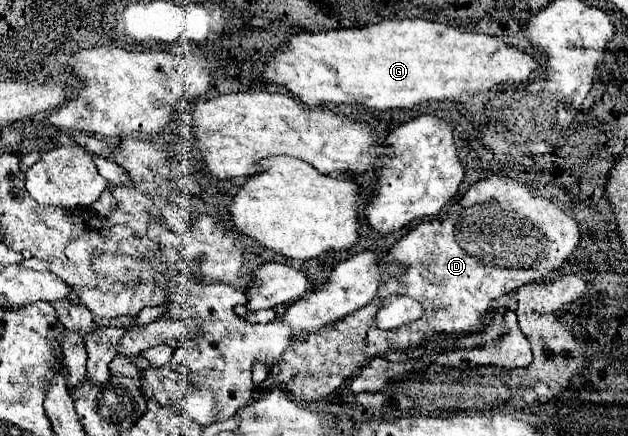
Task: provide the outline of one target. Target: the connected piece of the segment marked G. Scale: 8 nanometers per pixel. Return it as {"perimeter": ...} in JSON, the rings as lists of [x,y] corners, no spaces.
{"perimeter":[[[385,20],[385,22],[379,22],[379,24],[373,24],[373,26],[367,26],[367,28],[341,28],[341,30],[327,30],[327,32],[315,32],[315,34],[309,34],[309,32],[301,32],[297,36],[293,36],[285,46],[283,46],[283,52],[279,52],[279,56],[275,56],[273,60],[269,60],[269,64],[265,66],[263,70],[263,80],[267,82],[275,82],[275,84],[281,84],[281,86],[287,86],[301,102],[305,102],[307,106],[321,106],[321,104],[361,104],[361,106],[367,106],[371,110],[407,110],[407,108],[413,108],[413,106],[419,106],[423,102],[433,102],[433,100],[447,100],[447,98],[455,98],[459,100],[461,96],[485,96],[493,90],[501,90],[501,88],[517,88],[521,84],[527,84],[531,74],[537,72],[539,68],[539,62],[523,52],[521,48],[515,48],[515,46],[509,46],[505,44],[501,38],[497,36],[485,36],[485,34],[471,34],[471,32],[461,32],[453,26],[447,26],[447,24],[439,24],[439,22],[431,22],[431,20]]]}

